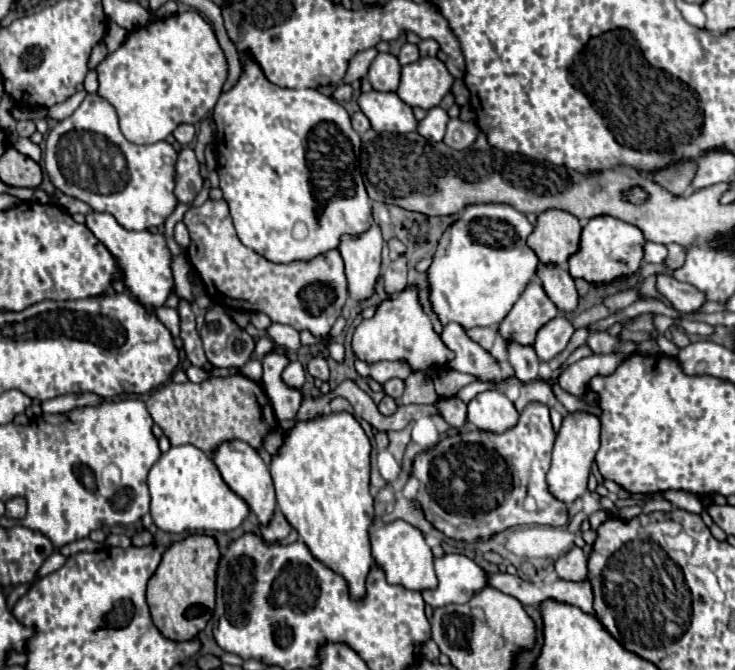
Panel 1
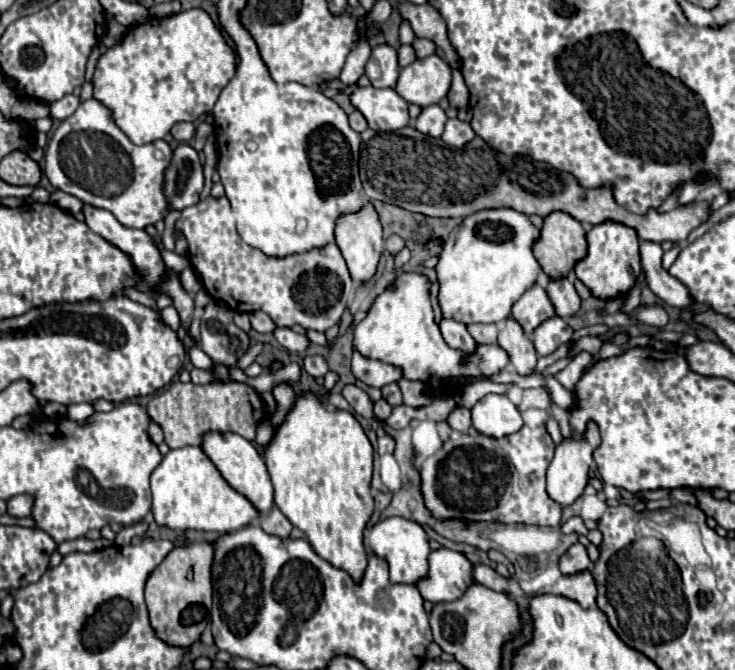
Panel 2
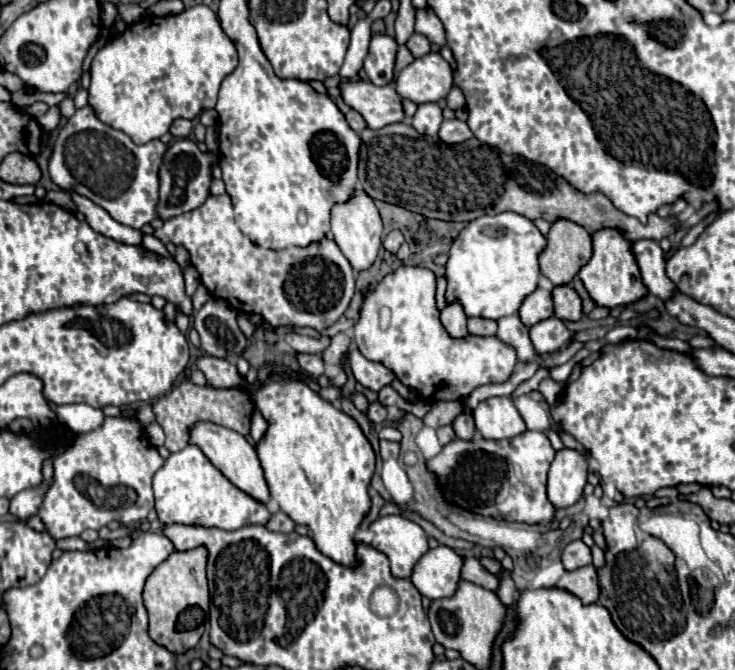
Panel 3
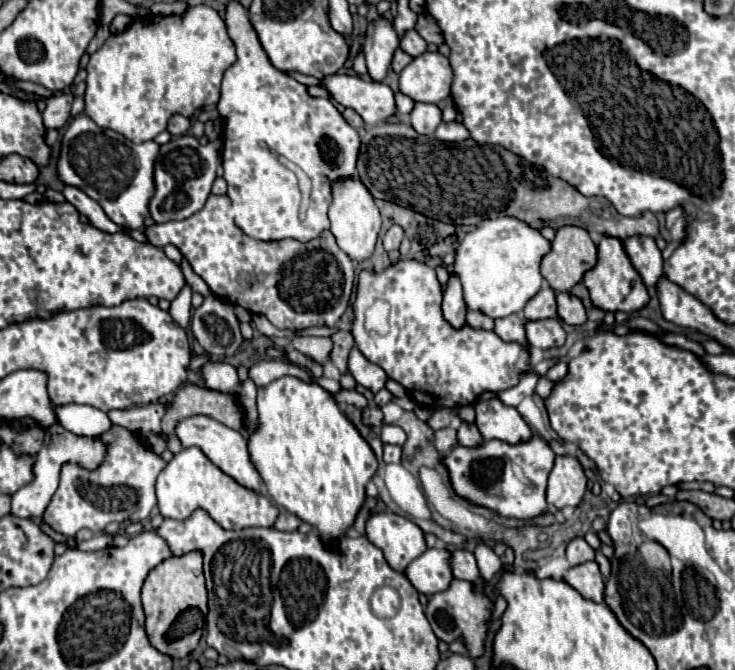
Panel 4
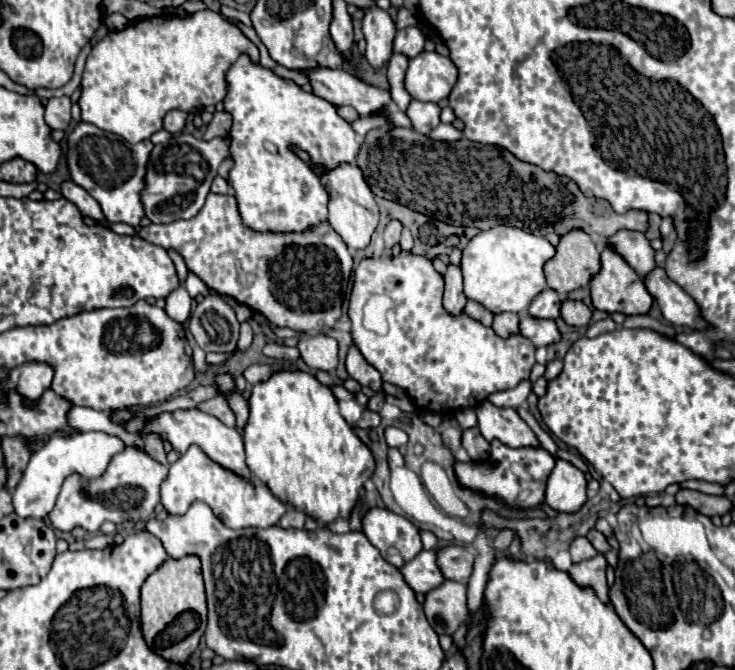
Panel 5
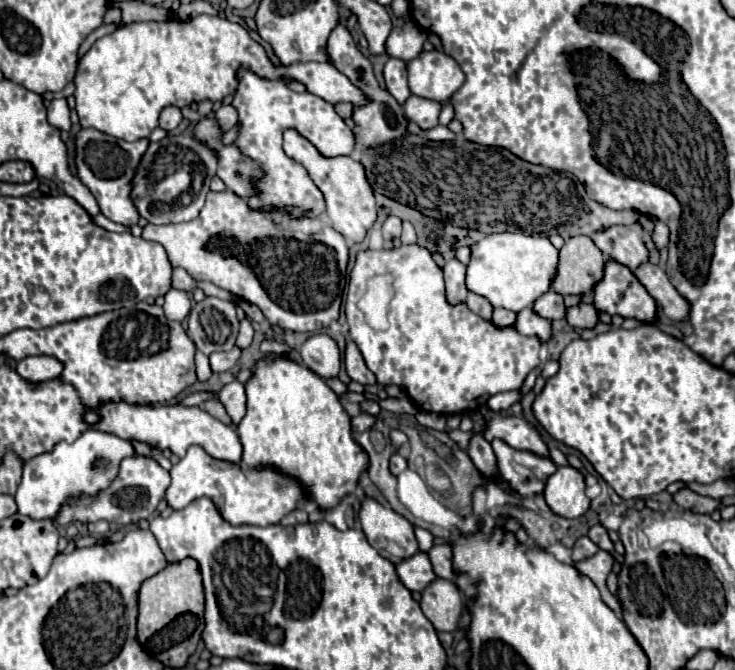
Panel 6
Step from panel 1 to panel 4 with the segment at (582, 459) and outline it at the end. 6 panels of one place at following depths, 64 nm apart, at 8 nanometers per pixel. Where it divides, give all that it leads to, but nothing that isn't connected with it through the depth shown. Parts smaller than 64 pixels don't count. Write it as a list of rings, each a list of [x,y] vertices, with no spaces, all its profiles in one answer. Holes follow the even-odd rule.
[[[558,456],[554,462],[554,468],[550,472],[550,478],[548,478],[548,492],[546,492],[548,504],[554,504],[558,510],[568,508],[568,506],[574,508],[582,502],[584,492],[586,492],[586,476],[584,476],[580,462],[572,456]]]

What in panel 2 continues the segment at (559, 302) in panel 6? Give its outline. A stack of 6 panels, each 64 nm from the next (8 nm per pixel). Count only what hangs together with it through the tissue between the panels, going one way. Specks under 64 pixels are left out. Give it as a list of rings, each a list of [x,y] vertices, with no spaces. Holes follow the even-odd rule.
[[[534,284],[524,296],[512,306],[512,316],[520,322],[524,332],[532,332],[538,324],[554,316],[554,306],[540,284]]]

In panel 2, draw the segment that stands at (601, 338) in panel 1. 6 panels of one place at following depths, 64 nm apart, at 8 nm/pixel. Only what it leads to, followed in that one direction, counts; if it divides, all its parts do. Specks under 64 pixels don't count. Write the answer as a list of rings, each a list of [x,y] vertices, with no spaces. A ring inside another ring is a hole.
[[[584,336],[584,338],[580,338],[580,340],[574,344],[574,348],[572,348],[570,354],[576,354],[576,352],[580,352],[580,350],[588,350],[590,354],[594,354],[600,346],[602,346],[602,340],[592,338],[592,336]]]

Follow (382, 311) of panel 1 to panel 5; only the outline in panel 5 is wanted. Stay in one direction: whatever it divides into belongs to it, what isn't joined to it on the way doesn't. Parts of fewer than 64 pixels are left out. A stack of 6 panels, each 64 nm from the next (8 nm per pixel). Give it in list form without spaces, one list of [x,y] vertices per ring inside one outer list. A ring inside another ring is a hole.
[[[402,250],[398,256],[370,256],[358,264],[348,302],[352,340],[368,364],[380,372],[382,382],[404,388],[420,410],[428,408],[426,412],[448,414],[460,408],[476,408],[492,392],[510,390],[528,380],[536,364],[532,340],[522,334],[500,338],[492,328],[472,320],[466,312],[452,316],[442,306],[442,292],[444,278],[426,256]],[[378,292],[392,298],[388,332],[384,336],[366,330],[362,324],[362,306]]]

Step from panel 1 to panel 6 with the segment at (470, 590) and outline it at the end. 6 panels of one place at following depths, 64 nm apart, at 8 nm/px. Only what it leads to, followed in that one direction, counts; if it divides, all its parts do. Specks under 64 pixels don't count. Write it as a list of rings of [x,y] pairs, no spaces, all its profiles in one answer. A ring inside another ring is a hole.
[[[416,552],[416,556],[404,558],[400,564],[396,564],[396,572],[400,582],[412,592],[422,592],[436,578],[424,552]]]

